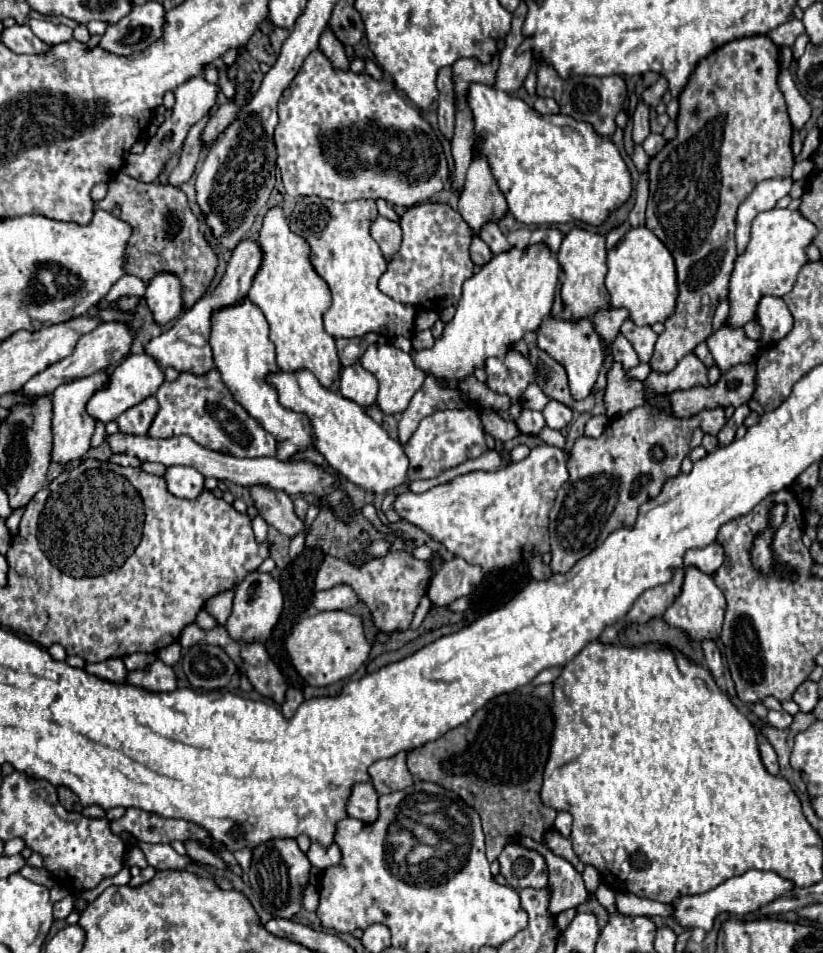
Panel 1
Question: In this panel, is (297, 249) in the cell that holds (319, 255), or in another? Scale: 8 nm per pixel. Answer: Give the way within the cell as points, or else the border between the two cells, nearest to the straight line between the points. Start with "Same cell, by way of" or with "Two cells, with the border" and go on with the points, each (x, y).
Two cells, with the border (288, 216), (290, 230), (307, 241), (310, 249), (309, 261), (317, 275), (327, 283), (331, 290), (332, 305), (323, 315), (324, 328), (329, 334)

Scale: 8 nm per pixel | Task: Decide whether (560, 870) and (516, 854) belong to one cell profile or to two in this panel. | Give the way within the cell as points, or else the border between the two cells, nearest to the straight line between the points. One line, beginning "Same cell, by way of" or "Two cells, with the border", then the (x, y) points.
Two cells, with the border (517, 840), (520, 844), (523, 844), (523, 847), (527, 847), (527, 849), (538, 851), (545, 858), (545, 861), (548, 865), (547, 888)

